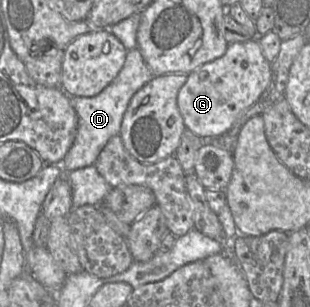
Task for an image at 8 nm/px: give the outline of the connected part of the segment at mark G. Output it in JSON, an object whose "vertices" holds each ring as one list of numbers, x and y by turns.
{"vertices":[[256,39,230,43,225,54,208,62,187,75,177,95,177,106,185,127,202,139,217,138,226,134,246,109,260,98,271,81,271,63,265,58]]}

